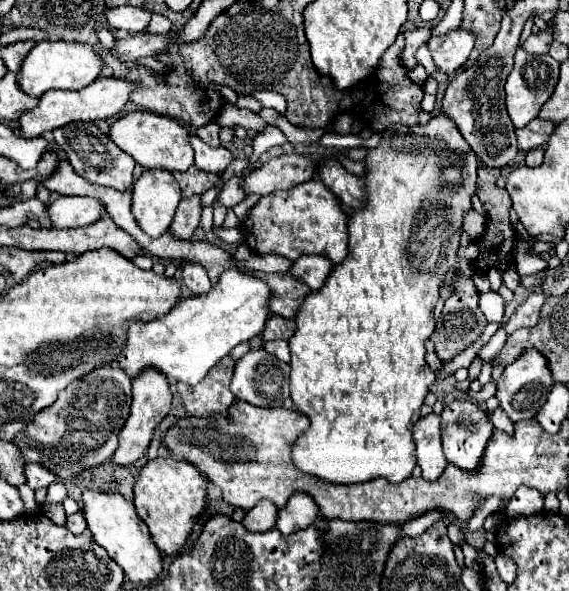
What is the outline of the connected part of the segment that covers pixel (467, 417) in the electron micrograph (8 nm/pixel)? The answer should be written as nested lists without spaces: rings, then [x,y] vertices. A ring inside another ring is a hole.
[[[453,399],[451,403],[447,403],[441,413],[443,451],[445,451],[447,461],[467,473],[477,471],[481,467],[483,453],[485,453],[485,447],[493,435],[493,429],[495,427],[493,427],[487,411],[479,403],[473,403],[469,399]]]

